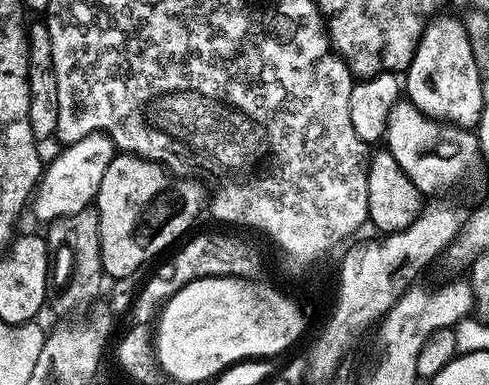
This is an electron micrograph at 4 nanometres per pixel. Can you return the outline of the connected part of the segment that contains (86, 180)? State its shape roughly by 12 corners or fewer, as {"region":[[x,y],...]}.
{"region":[[105,133],[48,160],[31,203],[60,221],[96,200],[115,154]]}

